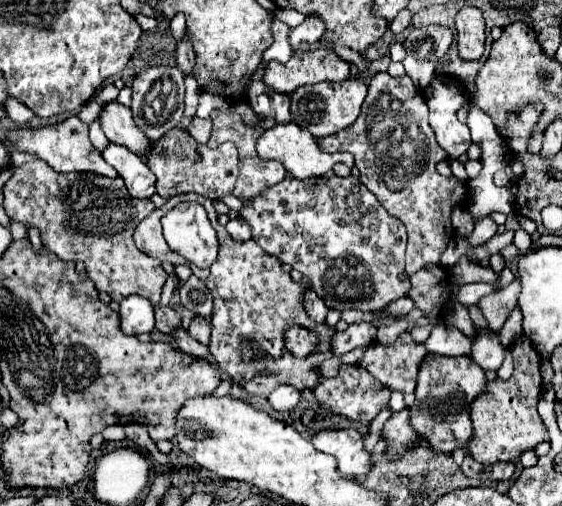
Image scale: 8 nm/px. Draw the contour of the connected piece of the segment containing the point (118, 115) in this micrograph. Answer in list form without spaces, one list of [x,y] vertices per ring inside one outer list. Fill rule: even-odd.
[[[109,102],[103,108],[99,120],[101,120],[101,126],[103,126],[107,138],[117,144],[127,146],[133,154],[147,156],[149,150],[153,148],[153,140],[147,138],[147,134],[143,130],[139,130],[139,126],[133,120],[133,114],[123,104]]]

